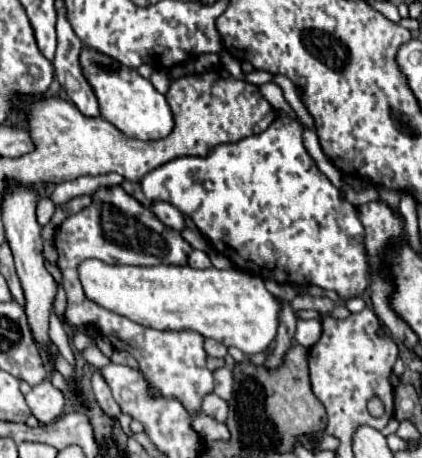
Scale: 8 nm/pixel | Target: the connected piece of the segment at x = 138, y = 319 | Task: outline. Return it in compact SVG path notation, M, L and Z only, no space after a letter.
M90 258L78 264L78 276L88 300L148 328L172 330L172 332L194 330L204 338L214 338L218 342L224 342L224 346L236 346L246 356L264 352L268 344L276 338L280 300L266 290L264 280L260 276L238 268L198 270L190 266L122 266Z

